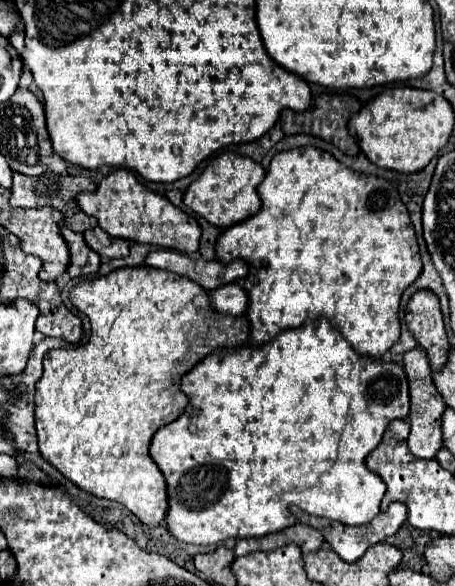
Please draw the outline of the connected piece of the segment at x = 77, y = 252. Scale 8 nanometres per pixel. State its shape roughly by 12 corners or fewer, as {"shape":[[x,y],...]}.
{"shape":[[61,229],[69,247],[71,277],[99,269],[99,255],[85,245],[81,233]]}

